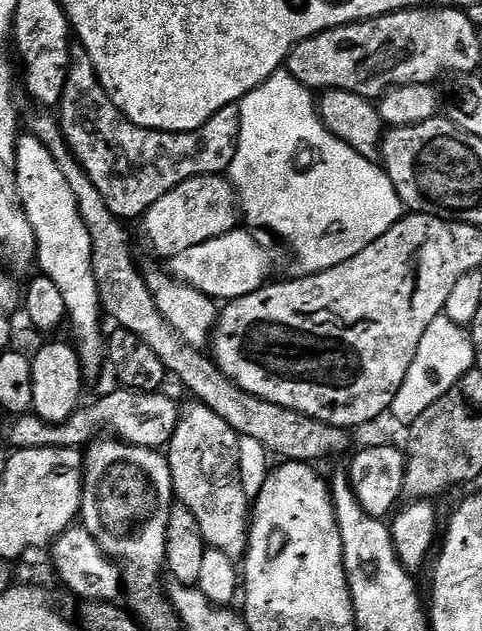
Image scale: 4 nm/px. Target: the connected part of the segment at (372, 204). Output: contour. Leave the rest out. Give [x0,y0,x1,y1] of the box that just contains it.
[227,67,403,274]

